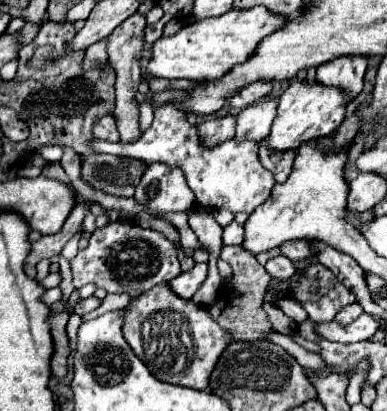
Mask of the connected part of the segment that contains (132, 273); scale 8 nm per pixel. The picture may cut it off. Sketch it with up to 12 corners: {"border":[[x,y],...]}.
{"border":[[96,229],[70,260],[74,287],[136,297],[182,273],[162,233]]}

